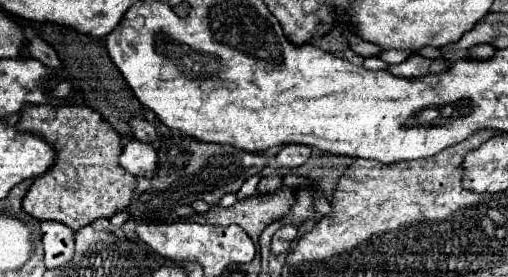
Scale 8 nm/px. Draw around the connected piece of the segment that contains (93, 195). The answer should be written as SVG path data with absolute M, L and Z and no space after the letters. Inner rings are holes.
M26 105L20 109L16 127L42 137L56 153L54 165L34 179L22 199L22 207L38 221L60 221L74 231L100 217L112 217L126 209L132 199L136 177L118 165L122 137L90 107Z

